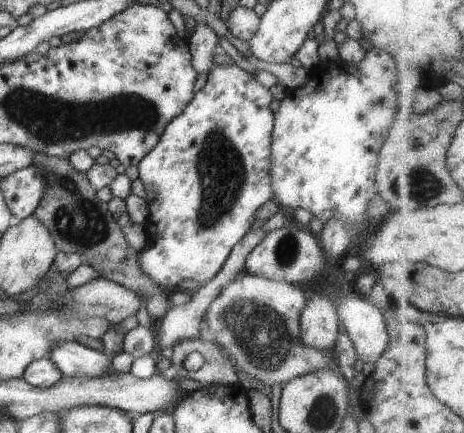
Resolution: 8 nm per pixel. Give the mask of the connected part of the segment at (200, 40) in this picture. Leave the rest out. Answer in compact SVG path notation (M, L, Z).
M196 23L193 33L188 37L188 49L191 55L193 70L203 73L211 69L211 55L213 49L218 45L219 38L207 27Z

